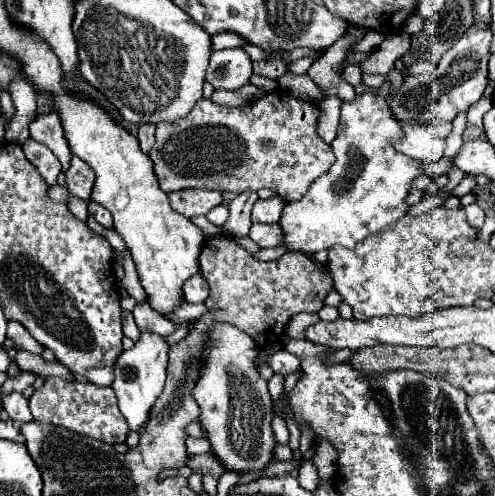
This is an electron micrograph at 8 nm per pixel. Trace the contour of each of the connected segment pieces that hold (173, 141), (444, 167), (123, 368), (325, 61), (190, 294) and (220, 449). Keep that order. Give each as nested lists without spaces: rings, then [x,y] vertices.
[[[286,91],[266,93],[262,99],[254,101],[254,105],[240,107],[226,107],[216,105],[210,99],[200,99],[186,117],[180,117],[174,123],[162,121],[156,125],[156,143],[150,151],[150,159],[154,161],[154,173],[160,181],[160,189],[166,193],[188,187],[230,193],[270,189],[286,201],[298,201],[306,195],[308,185],[326,173],[334,163],[332,147],[324,143],[316,133],[318,117],[318,105],[296,99]]]
[[[454,157],[441,158],[438,162],[424,166],[424,174],[429,177],[436,178],[441,175],[446,175],[449,170],[456,168]]]
[[[142,331],[136,345],[132,349],[124,351],[122,357],[118,357],[118,361],[116,361],[116,371],[114,371],[116,379],[112,383],[112,389],[118,397],[118,407],[120,407],[122,415],[128,419],[128,425],[134,431],[140,431],[142,423],[148,419],[150,405],[162,393],[162,387],[166,381],[168,351],[170,351],[170,345],[168,345],[166,337],[162,337],[158,333]]]
[[[348,27],[348,31],[312,63],[308,73],[310,73],[310,79],[322,91],[322,97],[334,95],[340,101],[352,101],[356,97],[354,87],[342,79],[342,75],[338,73],[338,67],[344,61],[344,57],[350,53],[350,49],[364,37],[366,31],[368,29],[364,27]]]
[[[200,273],[192,275],[192,277],[184,283],[182,291],[184,291],[184,299],[190,301],[190,303],[204,303],[206,297],[208,297],[208,293],[210,293],[210,291],[208,291],[208,285],[206,285],[206,279],[204,279]]]
[[[218,323],[212,331],[206,365],[202,367],[200,381],[194,389],[194,399],[202,409],[200,421],[208,431],[212,451],[226,465],[226,469],[232,471],[254,473],[264,469],[268,463],[272,463],[272,449],[276,445],[270,429],[270,393],[266,381],[254,369],[258,351],[260,349],[246,333],[228,323]]]

